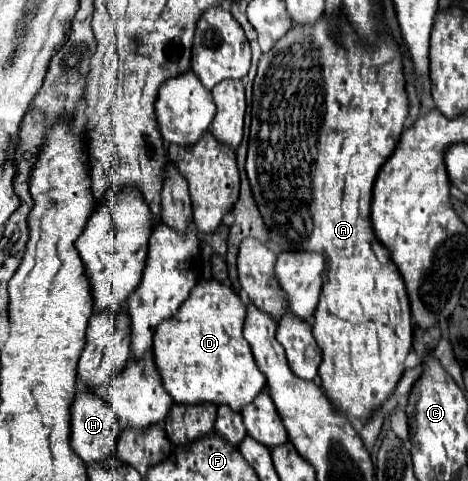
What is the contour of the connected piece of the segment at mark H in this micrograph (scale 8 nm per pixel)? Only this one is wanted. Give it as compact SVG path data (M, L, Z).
M87 389L75 395L75 401L71 403L71 447L87 465L107 461L115 451L119 433L119 421L115 417L115 411L107 405L107 401L103 401L95 393L87 393Z

